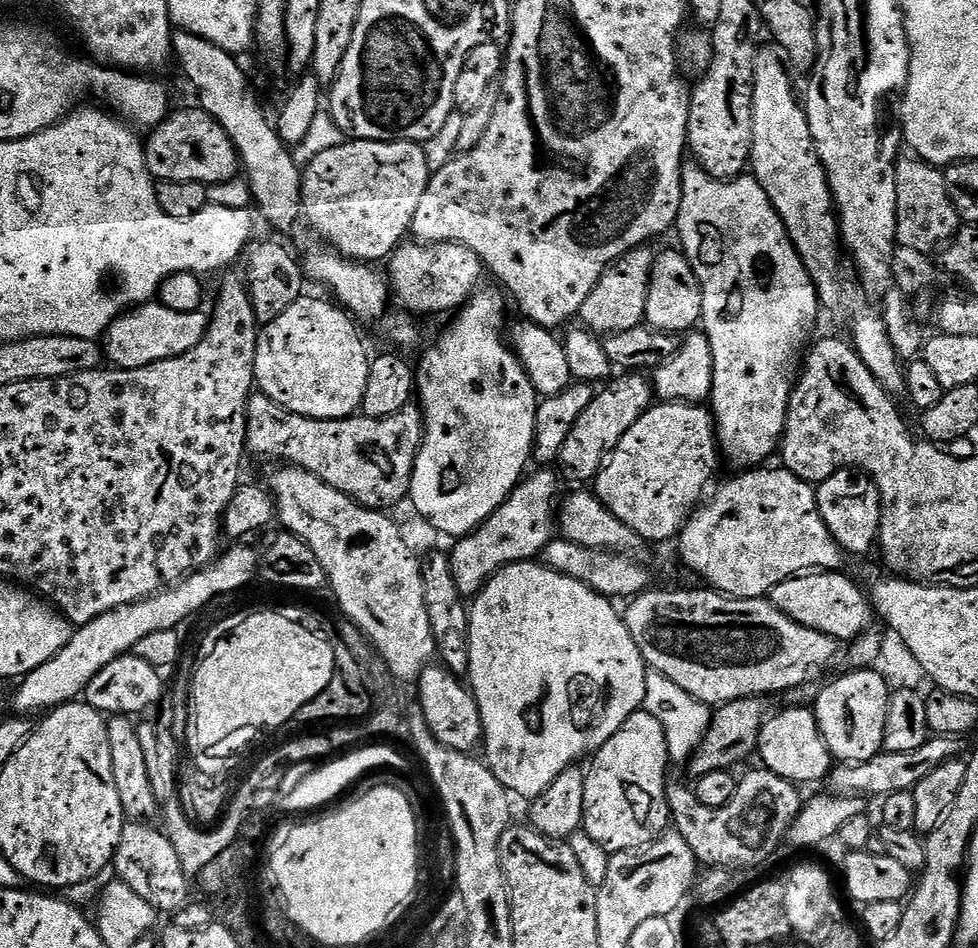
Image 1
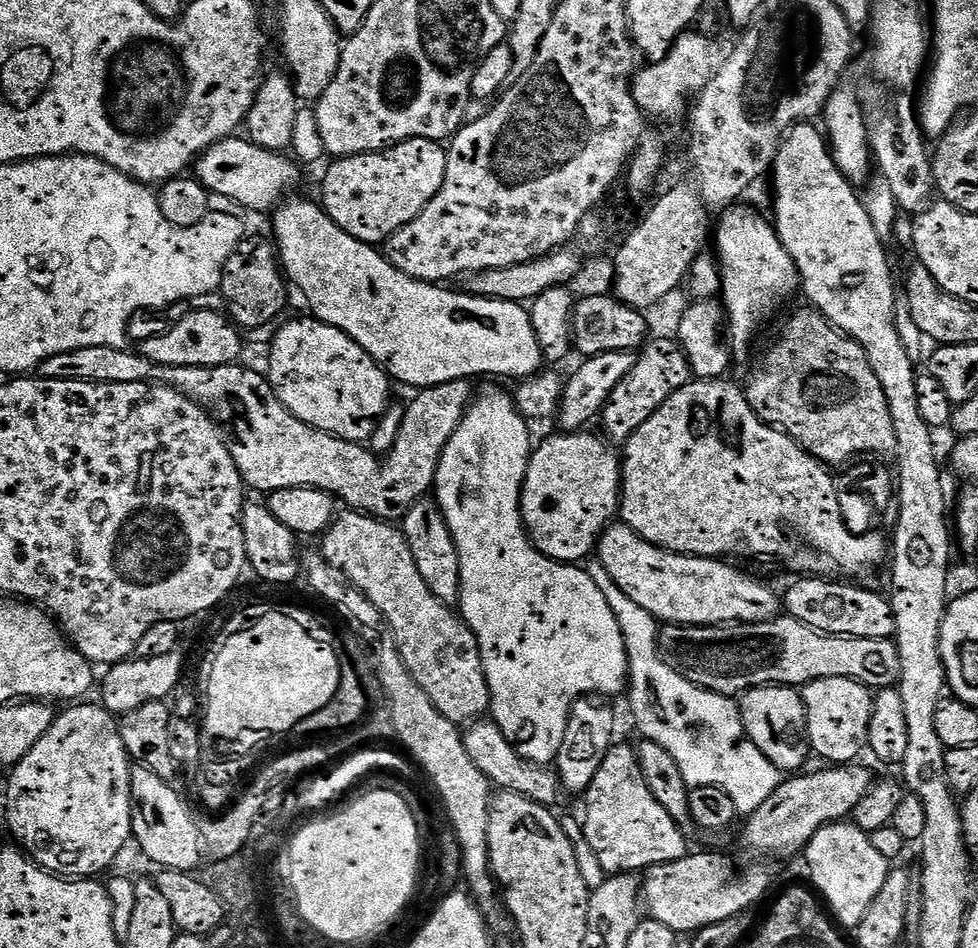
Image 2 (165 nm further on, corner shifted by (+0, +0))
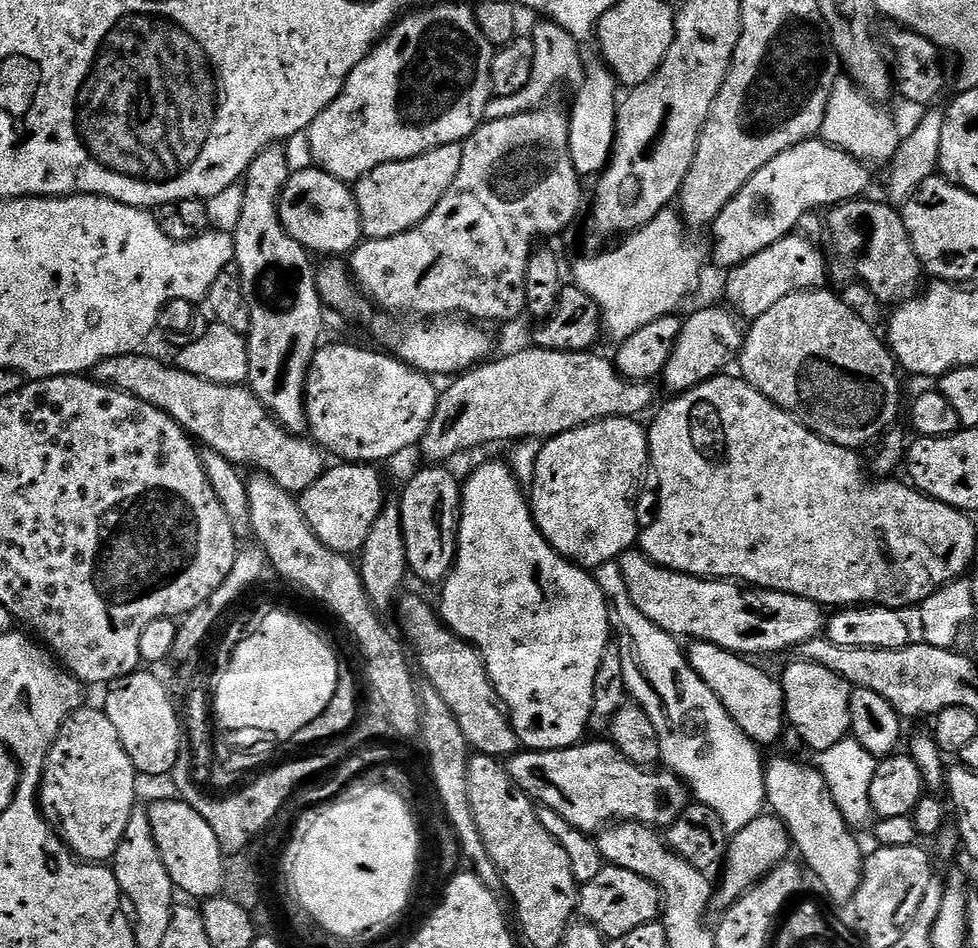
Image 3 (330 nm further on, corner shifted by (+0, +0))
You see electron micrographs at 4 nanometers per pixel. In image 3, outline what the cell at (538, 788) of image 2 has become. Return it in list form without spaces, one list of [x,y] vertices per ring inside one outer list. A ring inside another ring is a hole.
[[[592,740],[558,750],[517,750],[507,757],[506,767],[510,778],[537,805],[558,810],[570,826],[589,834],[599,833],[613,822],[635,822],[650,828],[666,830],[687,810],[690,803],[690,789],[675,772],[671,770],[645,770],[630,758],[621,754],[616,745],[604,740]]]

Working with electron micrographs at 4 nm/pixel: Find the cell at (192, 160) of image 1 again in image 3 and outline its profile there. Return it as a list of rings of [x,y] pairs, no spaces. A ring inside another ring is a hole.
[[[318,167],[292,172],[280,191],[282,226],[309,253],[325,252],[325,257],[340,258],[361,243],[360,215],[355,191],[345,181],[326,174]]]

